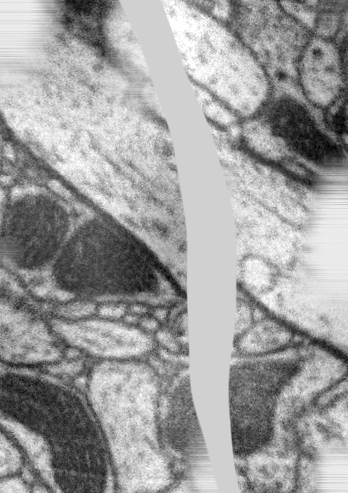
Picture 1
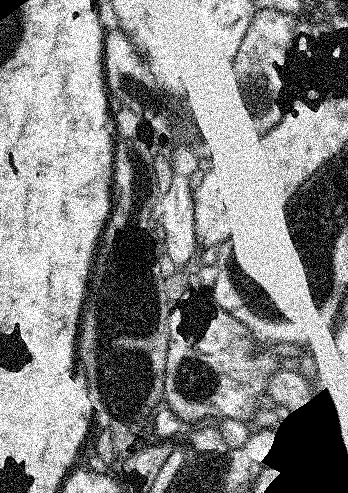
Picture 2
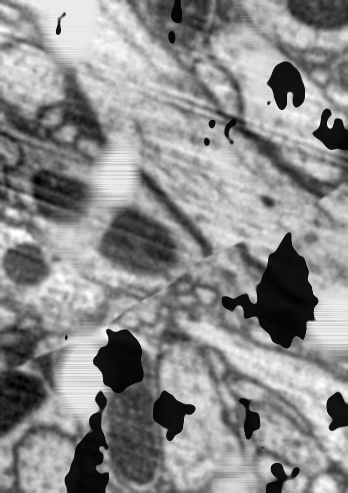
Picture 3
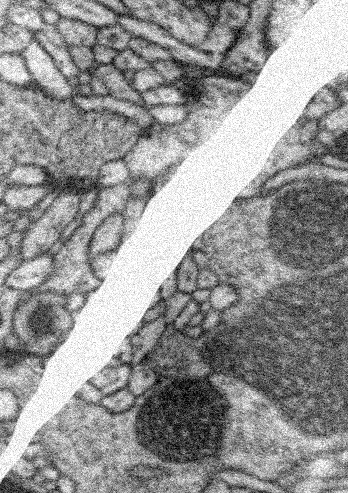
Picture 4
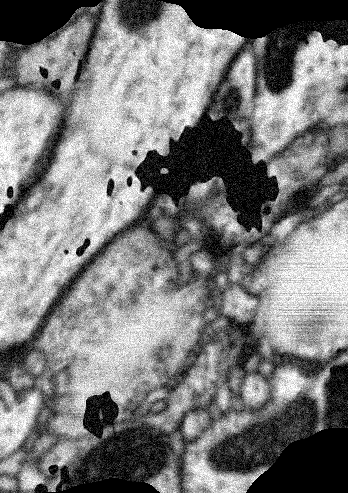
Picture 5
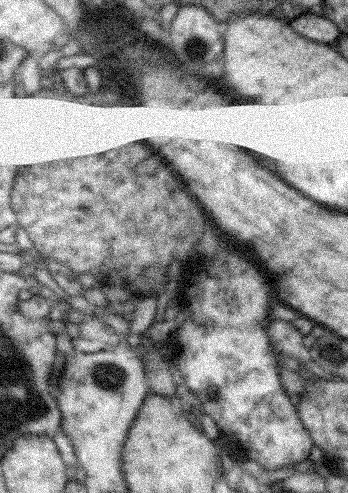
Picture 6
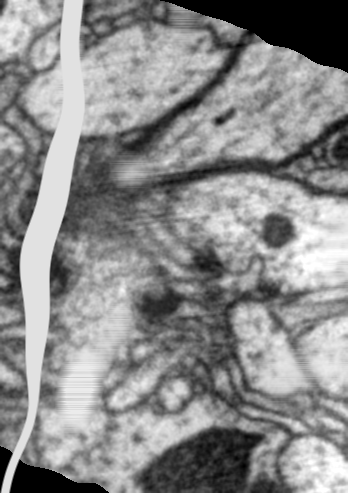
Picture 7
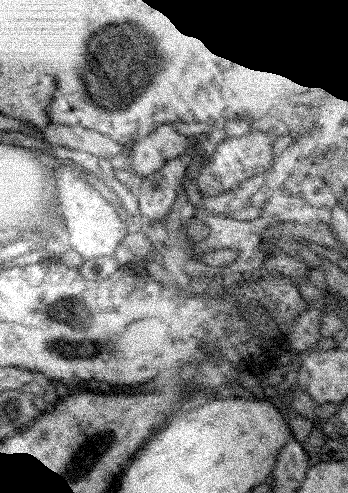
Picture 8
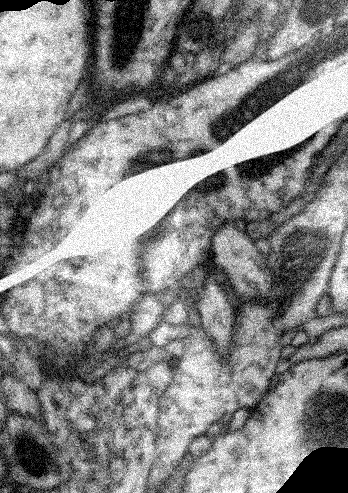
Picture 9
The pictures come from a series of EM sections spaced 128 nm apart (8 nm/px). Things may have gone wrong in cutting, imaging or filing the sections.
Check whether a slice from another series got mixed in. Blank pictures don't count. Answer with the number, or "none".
4

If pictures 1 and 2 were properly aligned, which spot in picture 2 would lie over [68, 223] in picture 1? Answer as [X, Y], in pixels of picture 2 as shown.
[113, 348]

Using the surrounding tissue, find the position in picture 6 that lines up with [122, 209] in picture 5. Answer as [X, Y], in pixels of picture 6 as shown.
[225, 235]

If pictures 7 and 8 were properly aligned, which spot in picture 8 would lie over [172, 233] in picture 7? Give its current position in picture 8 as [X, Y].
[168, 302]

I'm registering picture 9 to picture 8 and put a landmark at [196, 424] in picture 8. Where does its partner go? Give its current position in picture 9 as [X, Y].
[41, 123]

